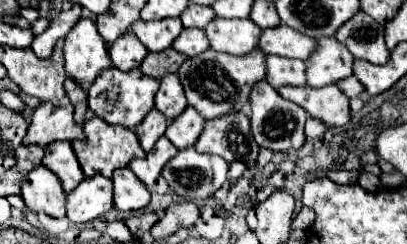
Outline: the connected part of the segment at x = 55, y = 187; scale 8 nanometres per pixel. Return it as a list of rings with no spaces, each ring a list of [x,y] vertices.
[[[47,167],[31,169],[21,183],[21,197],[31,211],[43,211],[51,217],[65,217],[65,191],[59,177]]]

